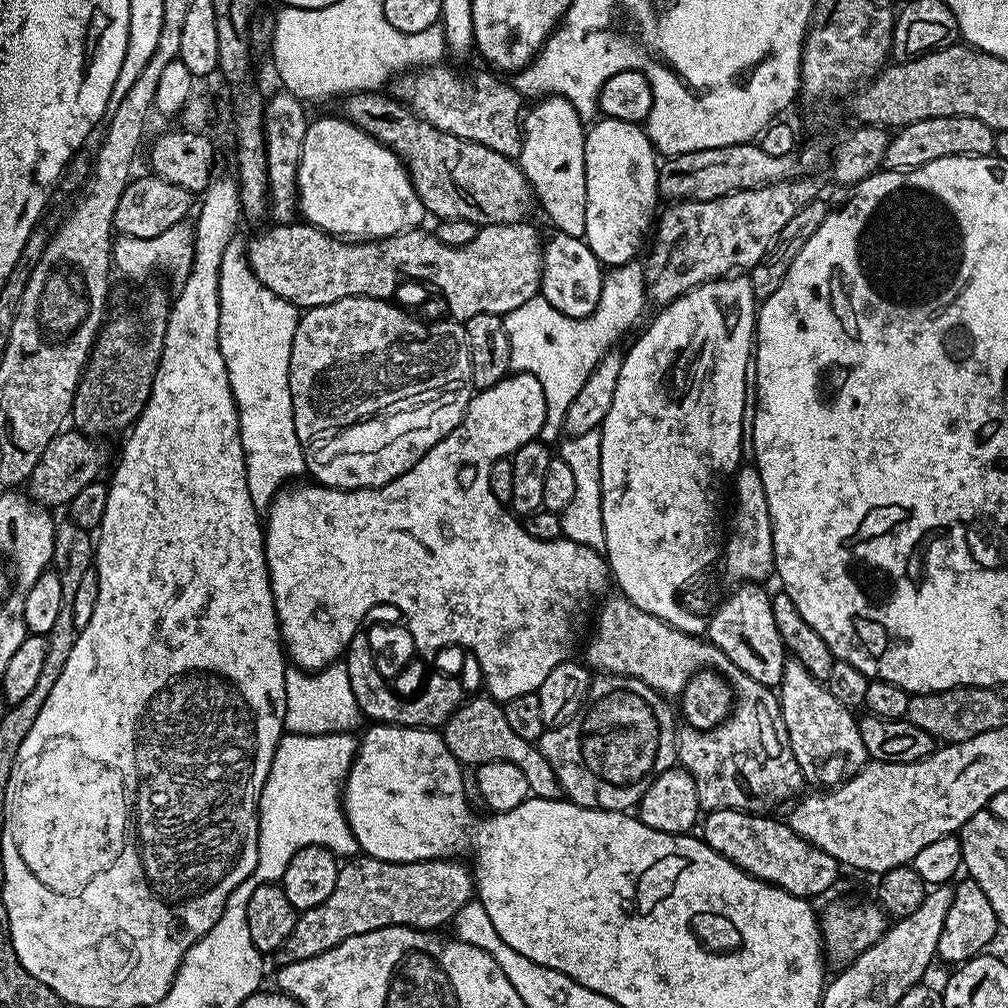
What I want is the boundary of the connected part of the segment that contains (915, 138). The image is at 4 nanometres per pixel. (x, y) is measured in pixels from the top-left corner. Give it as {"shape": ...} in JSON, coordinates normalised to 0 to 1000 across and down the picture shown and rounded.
{"shape":[[[953,115],[915,117],[884,132],[876,166],[881,169],[900,169],[914,167],[919,165],[919,161],[927,161],[939,155],[982,155],[987,150],[988,131],[982,125],[978,125],[978,121],[970,121],[970,117]]]}

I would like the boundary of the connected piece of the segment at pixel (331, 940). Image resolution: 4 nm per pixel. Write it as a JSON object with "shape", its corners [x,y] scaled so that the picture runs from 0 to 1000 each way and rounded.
{"shape":[[[357,847],[337,857],[335,875],[331,875],[331,887],[327,887],[319,899],[312,899],[295,908],[292,923],[288,923],[288,931],[284,931],[284,935],[272,945],[272,952],[275,957],[300,954],[333,940],[343,931],[387,919],[437,923],[439,922],[439,917],[447,918],[451,914],[454,903],[458,903],[458,899],[462,899],[462,895],[469,892],[469,889],[470,870],[465,858],[455,852],[383,855]]]}

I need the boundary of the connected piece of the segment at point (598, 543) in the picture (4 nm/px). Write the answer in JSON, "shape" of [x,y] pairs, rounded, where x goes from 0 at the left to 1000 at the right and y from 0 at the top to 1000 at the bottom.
{"shape":[[[589,426],[581,431],[561,436],[563,441],[558,455],[569,470],[569,494],[565,502],[556,509],[556,527],[559,535],[567,536],[577,542],[585,542],[590,548],[598,549],[601,542],[601,526],[597,522],[597,462],[596,431]]]}

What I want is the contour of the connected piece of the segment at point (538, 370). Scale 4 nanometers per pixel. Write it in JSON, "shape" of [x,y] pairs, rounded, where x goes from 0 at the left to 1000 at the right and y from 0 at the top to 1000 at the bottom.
{"shape":[[[626,260],[624,262],[604,265],[599,272],[597,280],[597,292],[593,296],[593,304],[581,315],[565,315],[562,312],[558,312],[554,308],[550,308],[550,304],[546,304],[546,300],[542,300],[540,295],[533,292],[530,296],[526,296],[526,300],[518,300],[518,304],[514,304],[514,308],[503,311],[499,314],[502,323],[502,331],[506,335],[506,366],[509,370],[524,369],[530,375],[534,375],[534,379],[538,379],[538,387],[542,391],[542,419],[540,421],[558,421],[562,407],[565,403],[565,399],[569,399],[569,391],[573,391],[573,387],[577,387],[577,379],[581,379],[581,375],[585,375],[585,367],[589,367],[589,363],[593,363],[593,359],[600,351],[608,346],[607,339],[618,329],[623,329],[631,321],[631,316],[635,313],[635,298],[641,295],[641,284],[639,283],[639,263],[635,260]]]}

